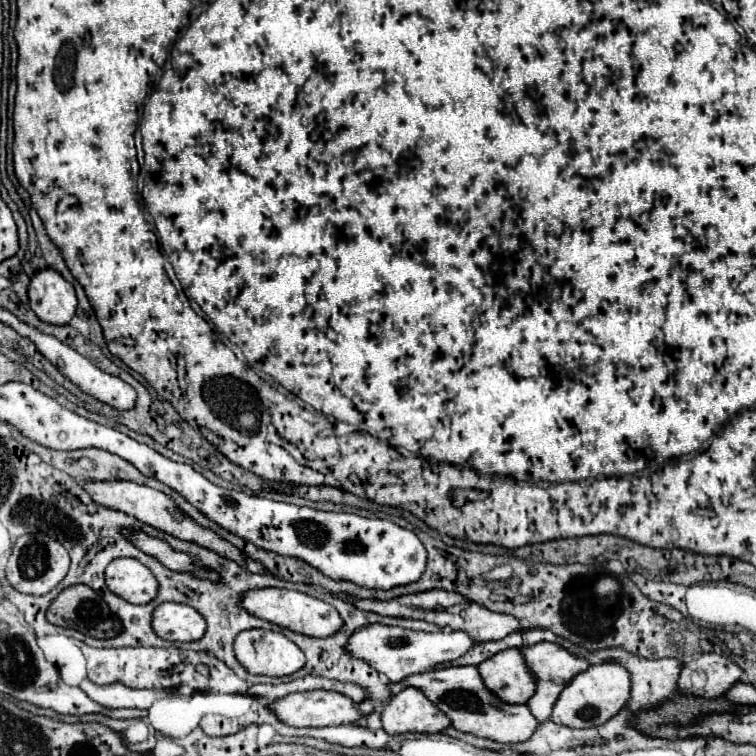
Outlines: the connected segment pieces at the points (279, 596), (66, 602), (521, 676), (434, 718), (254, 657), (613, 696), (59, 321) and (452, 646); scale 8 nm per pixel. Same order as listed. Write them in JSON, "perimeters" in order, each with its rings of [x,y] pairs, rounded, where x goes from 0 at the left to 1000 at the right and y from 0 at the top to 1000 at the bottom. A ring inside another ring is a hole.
{"perimeters":[[[[369,778],[332,780],[321,788],[319,802],[329,812],[337,812],[337,815],[356,820],[372,831],[382,831],[382,833],[403,839],[403,841],[417,841],[417,844],[440,841],[443,836],[448,836],[448,831],[454,831],[454,817],[448,815],[446,804],[440,804],[438,799],[430,799],[419,791],[411,791],[406,786],[390,783],[390,780],[369,780]]],[[[99,772],[99,775],[86,778],[70,794],[70,799],[62,810],[62,820],[73,828],[99,831],[123,844],[152,844],[157,836],[163,836],[163,831],[157,831],[157,817],[147,810],[147,804],[142,804],[142,796],[123,778],[118,778],[112,772]]],[[[673,857],[634,878],[642,907],[665,929],[694,931],[710,910],[708,892],[697,884],[687,857]]],[[[536,910],[533,915],[522,918],[517,929],[504,942],[507,963],[512,971],[536,971],[536,968],[583,968],[597,960],[591,944],[581,942],[554,915],[554,910]]],[[[324,833],[311,847],[311,868],[332,892],[380,894],[401,884],[398,857],[361,833]]],[[[790,878],[782,881],[776,889],[761,894],[755,905],[742,915],[739,926],[734,929],[729,952],[734,958],[745,958],[753,963],[784,963],[800,958],[824,939],[824,931],[835,923],[835,892],[821,878]]],[[[67,354],[54,357],[41,368],[38,399],[52,423],[73,431],[91,429],[102,410],[97,378]]],[[[491,825],[488,831],[472,833],[462,847],[462,862],[472,870],[485,873],[499,889],[512,894],[515,902],[536,899],[544,892],[565,889],[573,881],[583,876],[599,876],[610,870],[615,862],[620,862],[628,854],[628,847],[618,841],[618,836],[607,833],[581,833],[581,836],[549,836],[522,828],[507,828],[507,825]]]]}

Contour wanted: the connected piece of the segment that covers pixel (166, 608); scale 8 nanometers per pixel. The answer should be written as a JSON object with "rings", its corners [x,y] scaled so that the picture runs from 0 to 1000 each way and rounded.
{"rings":[[[216,796],[205,804],[202,833],[208,841],[231,849],[258,849],[274,836],[274,823],[247,799]]]}

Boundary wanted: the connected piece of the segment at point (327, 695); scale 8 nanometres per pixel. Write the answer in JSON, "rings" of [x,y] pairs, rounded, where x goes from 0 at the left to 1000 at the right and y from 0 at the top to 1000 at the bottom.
{"rings":[[[433,913],[390,915],[356,931],[356,937],[382,960],[448,960],[483,947],[462,921]]]}

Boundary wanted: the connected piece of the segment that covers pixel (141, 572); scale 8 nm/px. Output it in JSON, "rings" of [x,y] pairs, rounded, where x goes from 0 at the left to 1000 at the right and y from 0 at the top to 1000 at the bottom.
{"rings":[[[155,738],[139,754],[142,778],[173,799],[194,799],[210,783],[202,757],[179,738]]]}

